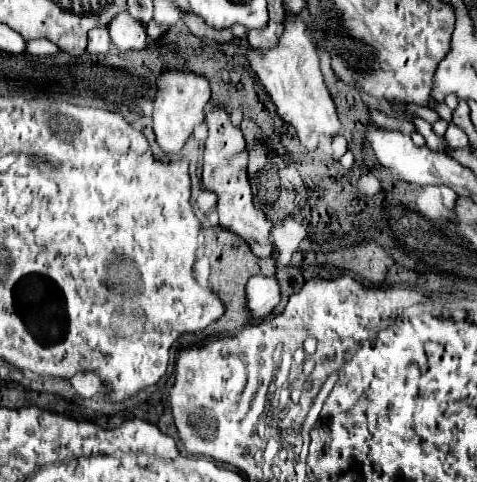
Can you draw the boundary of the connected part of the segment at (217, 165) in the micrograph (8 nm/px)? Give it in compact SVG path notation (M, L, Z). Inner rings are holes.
M214 105L206 113L208 123L208 139L204 145L204 167L202 167L202 183L208 191L214 191L218 195L218 217L220 225L230 229L232 233L240 235L256 257L270 257L274 251L272 241L268 239L272 231L272 221L266 217L264 211L256 209L252 203L252 191L246 177L246 141L242 137L242 131L238 125L230 121L230 115L222 105Z

